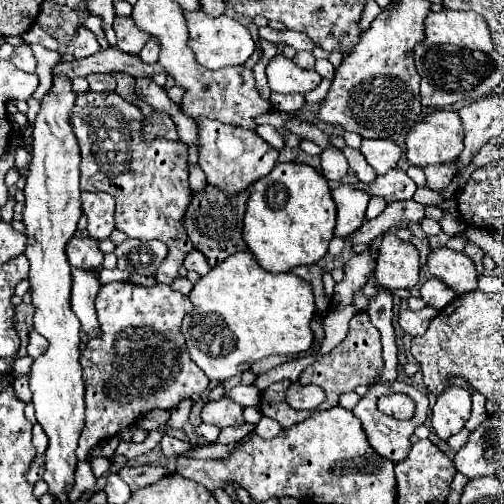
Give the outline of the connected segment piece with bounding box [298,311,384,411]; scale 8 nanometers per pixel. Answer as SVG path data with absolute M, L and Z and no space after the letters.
M358 311L350 319L350 331L348 331L346 339L338 347L334 347L328 355L320 357L314 365L306 367L298 381L300 381L300 385L318 385L324 389L326 401L314 409L314 411L324 411L324 409L336 407L342 393L354 391L354 387L358 387L358 385L370 385L374 379L378 379L382 369L384 369L384 361L382 361L380 331L368 321L366 311Z

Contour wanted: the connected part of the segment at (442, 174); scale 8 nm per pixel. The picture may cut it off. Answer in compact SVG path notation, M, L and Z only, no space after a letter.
M446 163L446 165L430 165L424 169L424 173L426 173L426 185L436 193L442 193L454 179L456 171L452 163Z

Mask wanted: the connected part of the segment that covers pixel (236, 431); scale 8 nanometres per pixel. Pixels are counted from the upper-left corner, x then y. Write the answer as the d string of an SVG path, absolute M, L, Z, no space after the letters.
M246 422L244 425L240 425L240 427L228 427L228 429L222 429L218 441L224 441L224 439L242 439L242 437L246 437L252 429L254 429L254 425L250 425L250 423Z

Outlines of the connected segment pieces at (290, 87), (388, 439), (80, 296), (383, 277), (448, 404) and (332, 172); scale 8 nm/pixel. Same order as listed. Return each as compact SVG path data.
M276 53L266 67L268 85L276 93L308 93L320 83L320 75L316 71L308 71L298 67L292 59Z
M400 381L374 385L374 387L368 389L368 393L366 393L364 397L360 397L360 401L358 401L358 405L352 409L352 413L362 421L362 427L364 427L364 431L366 431L366 435L368 435L368 441L370 441L372 449L374 449L378 455L388 457L388 459L392 459L392 461L398 463L398 461L402 461L402 459L408 455L408 451L410 451L410 437L412 437L414 429L426 421L428 397L426 397L424 393L420 393L418 389L412 387L412 399L416 401L416 415L414 415L414 419L410 419L410 421L398 421L398 419L388 417L388 415L384 415L384 413L378 411L376 401L378 401L378 397L384 395L384 393L408 393L408 395L410 395L410 387L408 387L406 383L400 383Z
M72 269L72 311L80 319L80 337L92 339L100 337L102 329L98 325L98 315L94 307L94 299L98 293L98 273L94 271L82 271L82 269Z
M388 231L378 249L376 281L388 289L410 289L418 283L418 273L418 249Z
M464 387L446 389L436 405L432 407L432 427L442 441L448 441L452 435L464 429L464 423L470 419L472 401L470 391Z
M326 149L322 155L322 173L330 181L340 181L348 173L346 157L338 149Z

